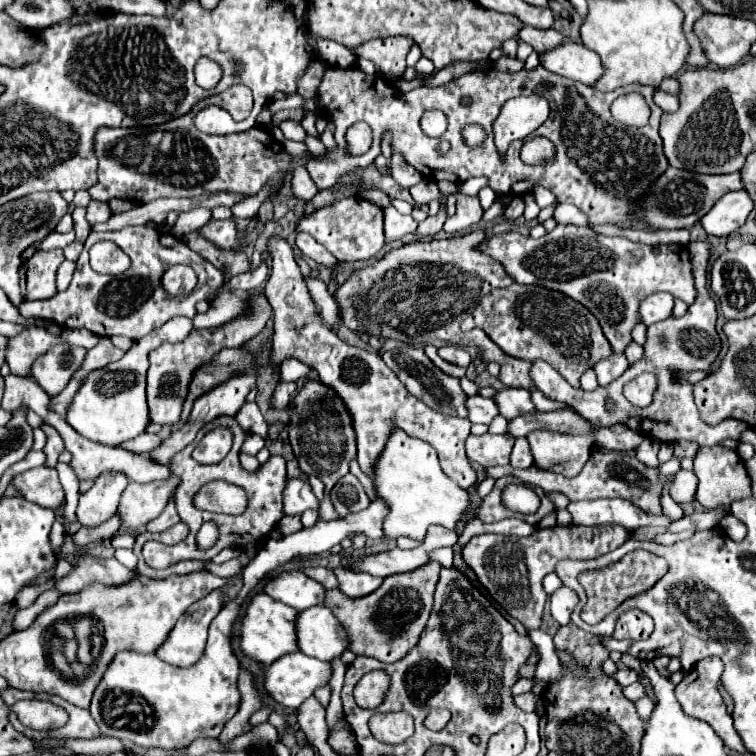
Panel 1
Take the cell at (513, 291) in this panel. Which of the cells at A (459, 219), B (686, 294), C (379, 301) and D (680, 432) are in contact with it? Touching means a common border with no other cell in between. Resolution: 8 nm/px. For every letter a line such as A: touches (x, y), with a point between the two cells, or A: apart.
A: apart
B: touches (575, 301)
C: touches (485, 331)
D: touches (557, 371)

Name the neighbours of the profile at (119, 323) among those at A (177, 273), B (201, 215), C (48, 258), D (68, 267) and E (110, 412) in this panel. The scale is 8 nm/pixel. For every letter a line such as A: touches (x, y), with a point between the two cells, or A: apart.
A: touches (182, 264)
B: touches (175, 236)
C: touches (40, 299)
D: touches (71, 278)
E: touches (162, 325)

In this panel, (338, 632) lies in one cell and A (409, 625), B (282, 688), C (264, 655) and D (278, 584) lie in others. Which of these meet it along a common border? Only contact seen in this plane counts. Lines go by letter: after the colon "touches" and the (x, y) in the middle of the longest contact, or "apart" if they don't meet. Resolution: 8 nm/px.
A: touches (340, 622)
B: touches (313, 656)
C: touches (296, 632)
D: touches (312, 607)

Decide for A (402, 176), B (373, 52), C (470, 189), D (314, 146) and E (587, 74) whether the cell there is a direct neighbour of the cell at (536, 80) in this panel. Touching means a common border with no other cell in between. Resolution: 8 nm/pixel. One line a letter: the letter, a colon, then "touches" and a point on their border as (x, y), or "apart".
A: touches (410, 164)
B: touches (382, 76)
C: touches (475, 176)
D: touches (321, 156)
E: touches (565, 76)

